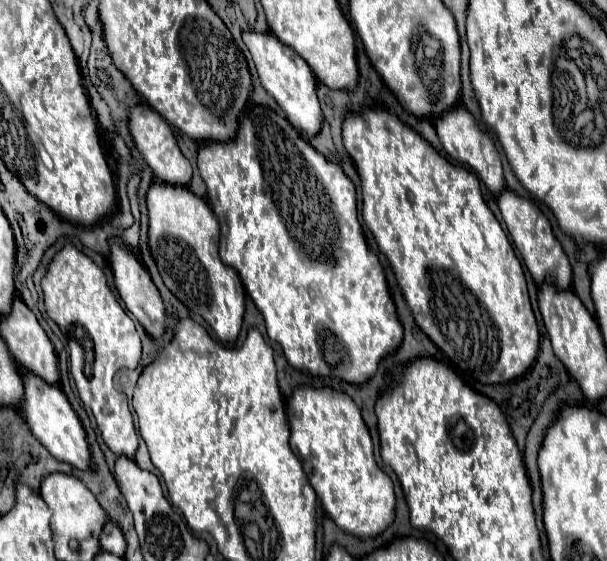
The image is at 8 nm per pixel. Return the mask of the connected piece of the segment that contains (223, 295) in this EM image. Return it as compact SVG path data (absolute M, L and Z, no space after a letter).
M153 183L147 191L147 213L149 213L149 249L157 263L157 269L167 289L193 313L201 315L221 341L235 341L241 329L245 313L245 287L235 269L227 267L219 257L219 221L205 199L193 195L183 185Z

